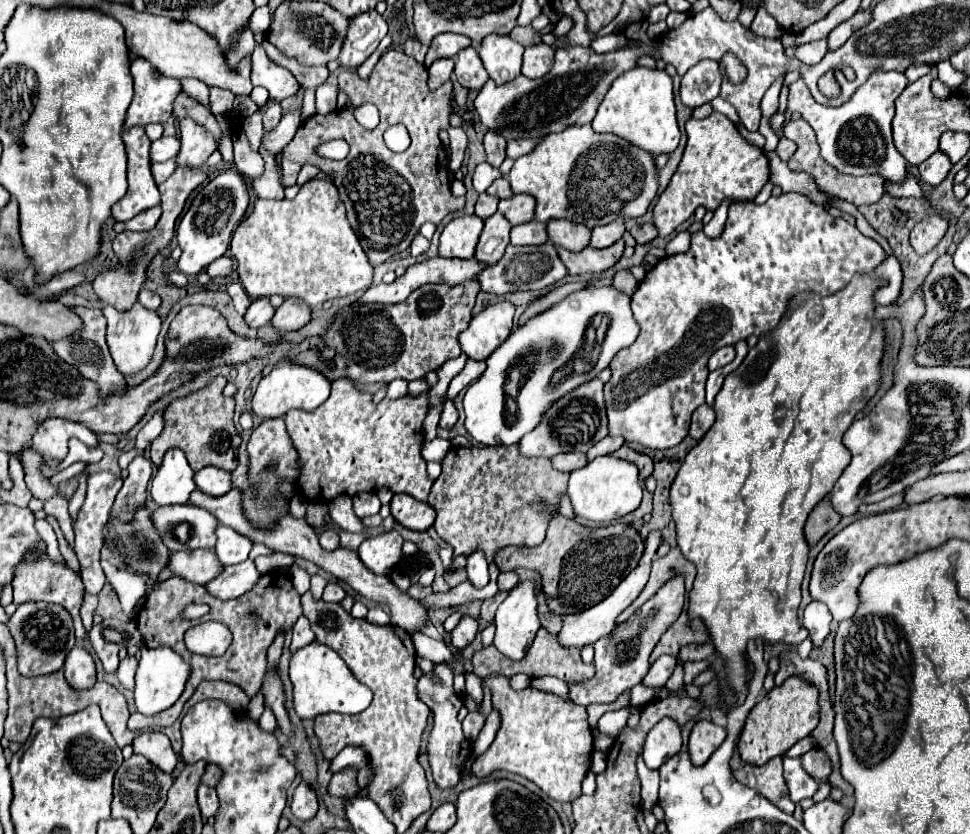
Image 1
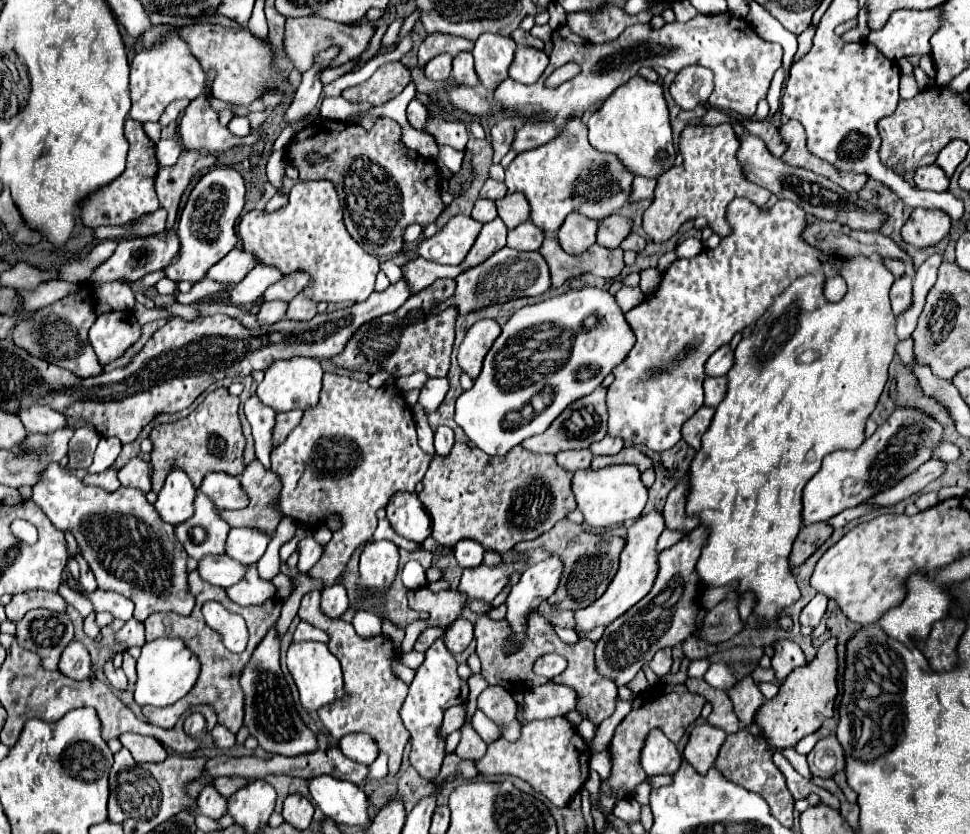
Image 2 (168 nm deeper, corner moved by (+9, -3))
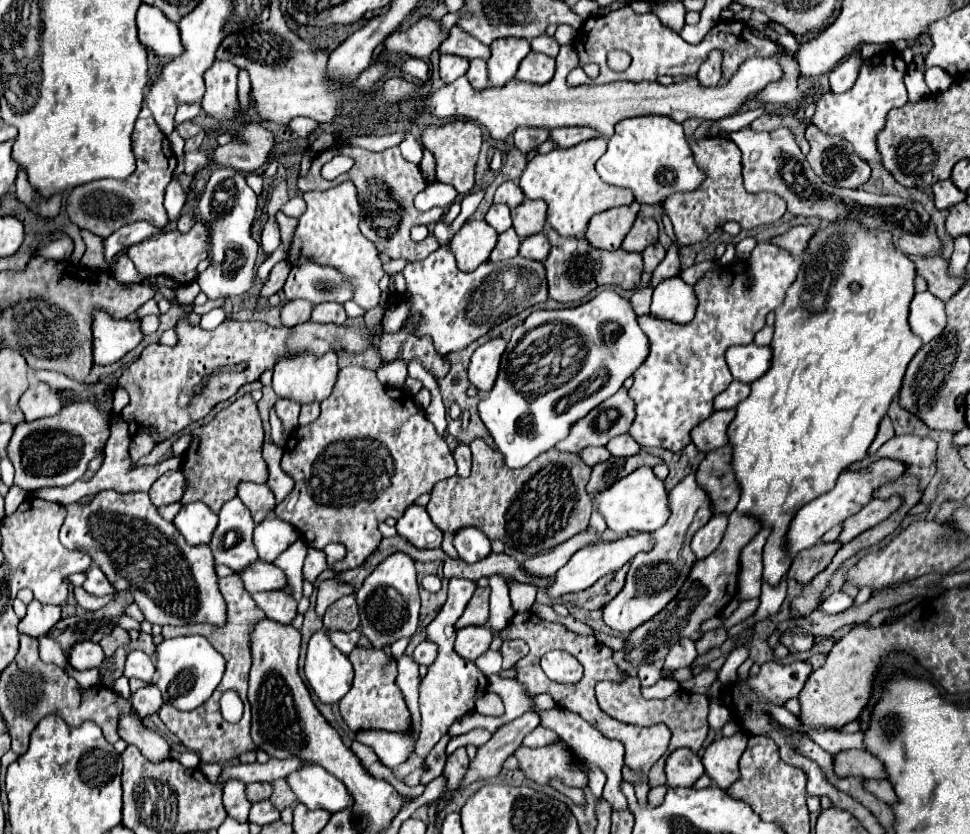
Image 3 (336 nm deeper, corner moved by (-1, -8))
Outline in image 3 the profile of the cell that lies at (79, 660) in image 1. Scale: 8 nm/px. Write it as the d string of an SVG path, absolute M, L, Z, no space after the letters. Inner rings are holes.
M84 640L78 642L70 648L68 652L68 662L72 664L72 668L76 670L90 670L90 668L98 668L104 660L104 652L100 648L100 644Z

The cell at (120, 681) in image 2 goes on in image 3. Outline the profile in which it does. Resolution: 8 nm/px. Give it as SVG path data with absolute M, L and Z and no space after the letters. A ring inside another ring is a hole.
M148 686L148 688L140 688L138 692L132 694L130 698L134 710L140 714L140 718L148 718L152 714L156 714L160 710L160 706L164 704L162 694L156 686Z

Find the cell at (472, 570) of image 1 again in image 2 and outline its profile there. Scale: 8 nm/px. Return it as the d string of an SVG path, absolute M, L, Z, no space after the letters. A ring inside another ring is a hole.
M464 539L462 543L454 545L454 557L456 557L458 565L464 569L478 567L482 563L482 555L484 555L482 545L474 543L472 539Z

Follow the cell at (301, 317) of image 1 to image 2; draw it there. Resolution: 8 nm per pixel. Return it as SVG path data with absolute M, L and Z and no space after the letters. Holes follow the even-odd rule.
M296 295L286 309L286 319L290 321L308 321L316 315L316 303L306 299L304 295Z

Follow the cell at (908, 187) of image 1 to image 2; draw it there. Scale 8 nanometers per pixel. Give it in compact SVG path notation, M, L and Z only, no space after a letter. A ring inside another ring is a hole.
M916 207L902 227L902 239L918 249L934 247L942 237L948 235L950 225L952 219L946 213Z

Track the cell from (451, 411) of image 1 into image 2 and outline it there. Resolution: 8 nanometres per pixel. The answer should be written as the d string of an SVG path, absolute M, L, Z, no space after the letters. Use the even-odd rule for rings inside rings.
M438 427L434 433L434 447L436 455L448 455L450 447L454 445L454 433L450 427Z

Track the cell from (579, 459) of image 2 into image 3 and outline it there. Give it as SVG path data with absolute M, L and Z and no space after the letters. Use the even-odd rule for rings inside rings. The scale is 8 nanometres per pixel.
M588 446L588 448L584 448L584 450L580 452L580 456L582 456L582 460L584 460L588 466L594 466L594 464L598 464L598 462L608 460L608 458L610 458L610 452L608 452L606 448Z

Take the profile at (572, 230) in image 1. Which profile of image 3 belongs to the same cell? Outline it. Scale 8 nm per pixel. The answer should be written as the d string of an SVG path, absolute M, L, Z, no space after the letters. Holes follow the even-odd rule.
M632 202L628 206L618 206L618 208L592 216L588 230L584 232L584 238L592 240L592 244L596 244L596 248L618 250L622 240L626 238L628 230L634 224L638 210L640 210L640 204Z

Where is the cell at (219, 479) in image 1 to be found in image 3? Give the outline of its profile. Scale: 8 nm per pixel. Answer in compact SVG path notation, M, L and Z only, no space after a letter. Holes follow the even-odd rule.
M240 484L238 498L244 500L258 524L276 508L274 494L266 484Z

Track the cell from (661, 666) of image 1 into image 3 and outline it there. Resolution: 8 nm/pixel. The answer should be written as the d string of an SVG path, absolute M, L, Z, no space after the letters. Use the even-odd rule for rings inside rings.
M682 638L682 640L678 640L678 642L670 648L670 652L668 652L668 656L666 656L666 662L664 662L664 668L676 670L676 668L690 666L696 656L698 656L698 654L696 654L696 648L694 648L694 640Z

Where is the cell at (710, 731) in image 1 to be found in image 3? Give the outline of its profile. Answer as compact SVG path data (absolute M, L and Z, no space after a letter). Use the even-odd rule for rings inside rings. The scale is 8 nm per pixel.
M738 732L730 738L718 738L706 748L702 762L706 774L714 780L718 788L728 790L730 784L734 784L740 778L738 760L746 750L746 746L748 746L748 736L744 736L744 732Z

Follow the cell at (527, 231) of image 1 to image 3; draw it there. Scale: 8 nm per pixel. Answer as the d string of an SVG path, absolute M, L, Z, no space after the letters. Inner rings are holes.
M542 232L534 234L534 236L528 236L520 244L520 256L536 260L536 262L544 262L548 252L550 252L550 242L548 242L548 238Z

